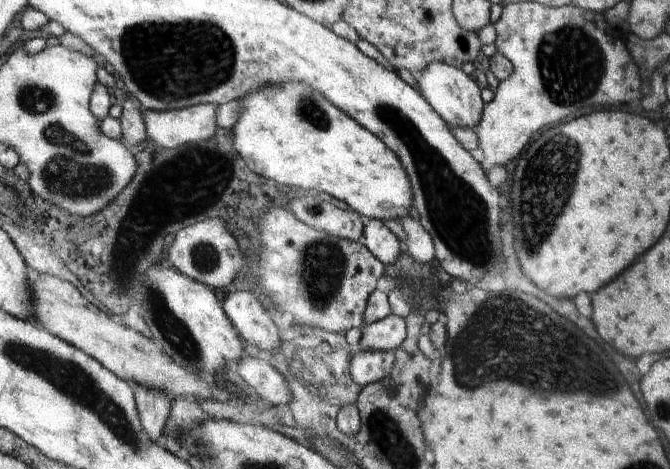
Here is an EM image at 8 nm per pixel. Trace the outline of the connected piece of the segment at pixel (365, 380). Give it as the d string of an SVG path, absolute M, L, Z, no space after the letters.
M355 348L350 357L348 370L351 379L360 388L390 376L394 366L394 352L376 352Z

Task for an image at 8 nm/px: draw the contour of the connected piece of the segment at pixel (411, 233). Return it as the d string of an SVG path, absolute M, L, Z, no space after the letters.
M411 217L402 218L402 220L398 220L398 223L406 232L407 252L412 258L423 264L431 262L435 258L435 248L430 234L426 232L425 228L422 228L422 223L412 220Z

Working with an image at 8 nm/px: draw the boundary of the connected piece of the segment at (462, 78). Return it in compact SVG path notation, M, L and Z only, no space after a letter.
M433 62L426 66L422 76L417 80L418 92L424 100L441 116L448 127L475 129L480 124L485 103L480 97L480 88L461 68L454 68L446 62Z

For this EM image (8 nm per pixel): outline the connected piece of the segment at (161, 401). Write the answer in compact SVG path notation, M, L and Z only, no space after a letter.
M142 384L133 385L140 424L152 442L162 441L166 420L174 398L162 390L152 390Z

